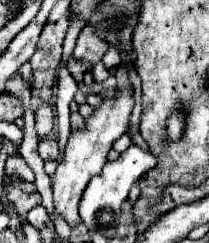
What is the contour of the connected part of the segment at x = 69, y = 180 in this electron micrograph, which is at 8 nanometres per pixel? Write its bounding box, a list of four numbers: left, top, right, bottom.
[52,88,134,226]

